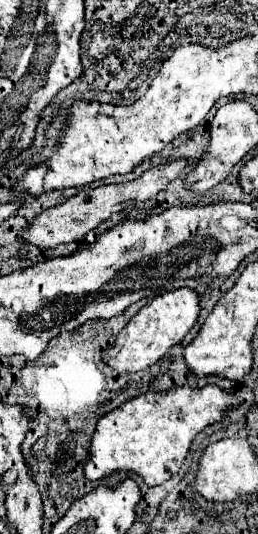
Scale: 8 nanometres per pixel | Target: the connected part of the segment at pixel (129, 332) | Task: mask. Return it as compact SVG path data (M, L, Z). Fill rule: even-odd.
M180 287L158 295L154 301L144 305L130 323L118 333L112 347L104 349L102 359L118 373L142 371L162 359L174 345L178 345L186 333L194 327L200 315L200 295L190 287Z

